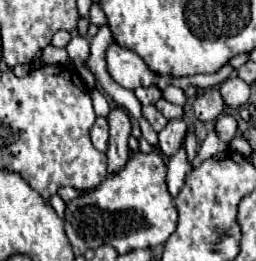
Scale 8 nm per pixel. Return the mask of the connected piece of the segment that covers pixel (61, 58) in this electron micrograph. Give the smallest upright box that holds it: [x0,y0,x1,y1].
[42,45,68,65]

